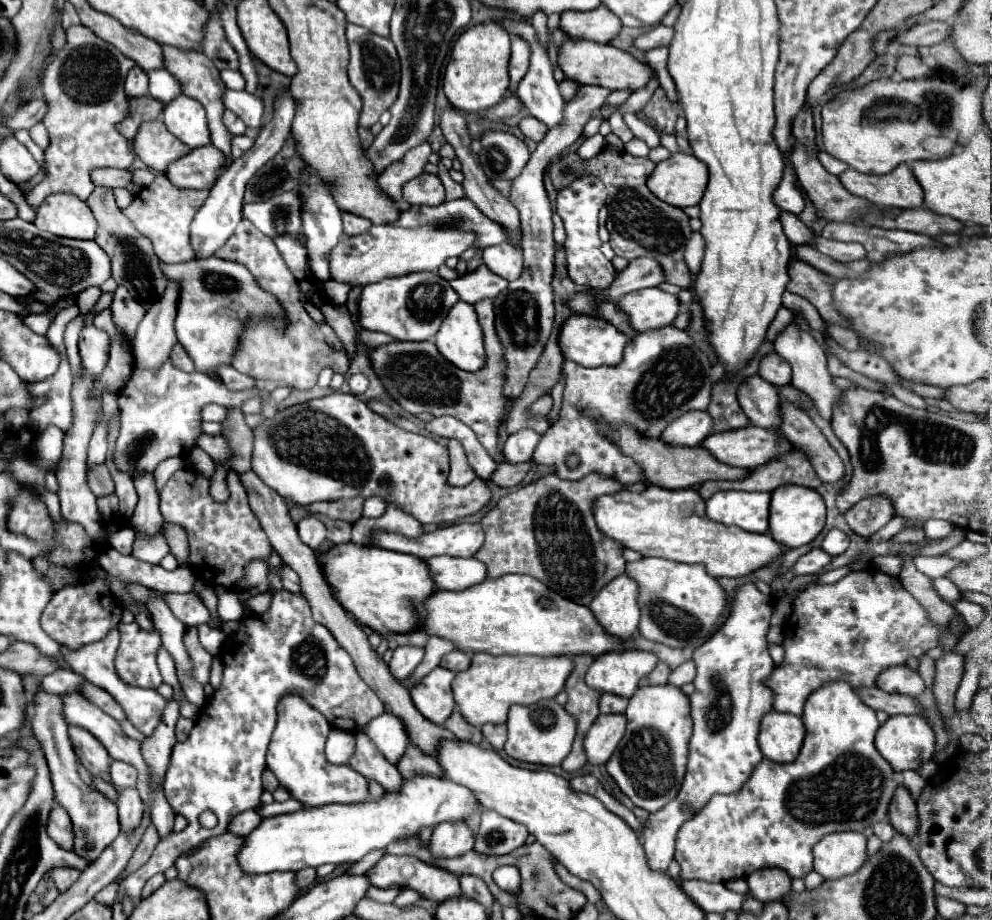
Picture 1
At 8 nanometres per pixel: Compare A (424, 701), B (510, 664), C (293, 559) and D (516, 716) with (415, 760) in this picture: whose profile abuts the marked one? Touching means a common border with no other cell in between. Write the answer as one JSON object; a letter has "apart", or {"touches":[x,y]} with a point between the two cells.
{"A":"apart","B":"apart","C":{"touches":[423,750]},"D":"apart"}

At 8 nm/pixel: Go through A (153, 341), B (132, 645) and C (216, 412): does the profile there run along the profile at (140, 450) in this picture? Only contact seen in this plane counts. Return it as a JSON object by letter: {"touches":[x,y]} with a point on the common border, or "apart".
{"A":{"touches":[148,369]},"B":"apart","C":{"touches":[209,404]}}

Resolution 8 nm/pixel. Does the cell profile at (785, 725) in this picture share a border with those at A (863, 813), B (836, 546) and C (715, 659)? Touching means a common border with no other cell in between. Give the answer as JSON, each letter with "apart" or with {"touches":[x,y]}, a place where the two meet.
{"A":{"touches":[799,750]},"B":"apart","C":{"touches":[758,733]}}

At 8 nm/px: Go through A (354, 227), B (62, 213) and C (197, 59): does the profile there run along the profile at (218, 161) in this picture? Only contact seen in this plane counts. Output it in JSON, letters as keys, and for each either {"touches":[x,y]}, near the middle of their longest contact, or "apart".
{"A":"apart","B":"apart","C":{"touches":[221,151]}}

